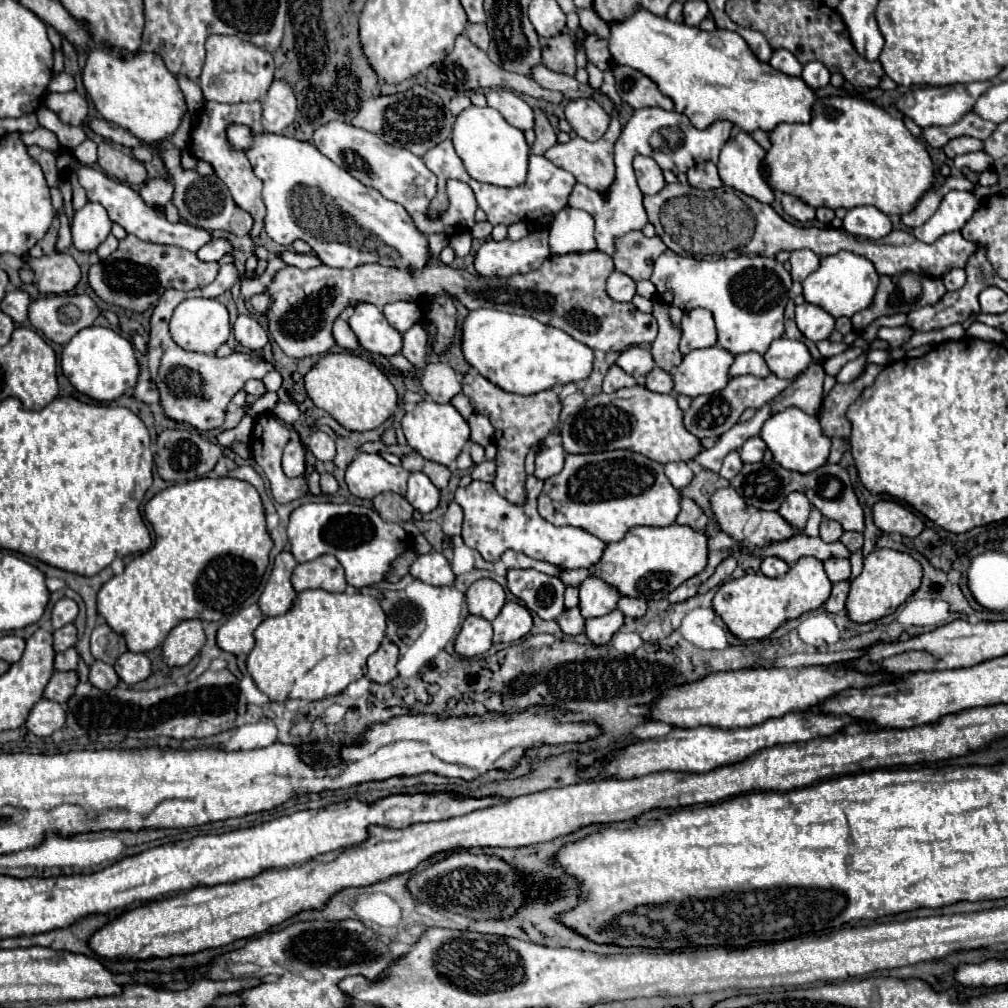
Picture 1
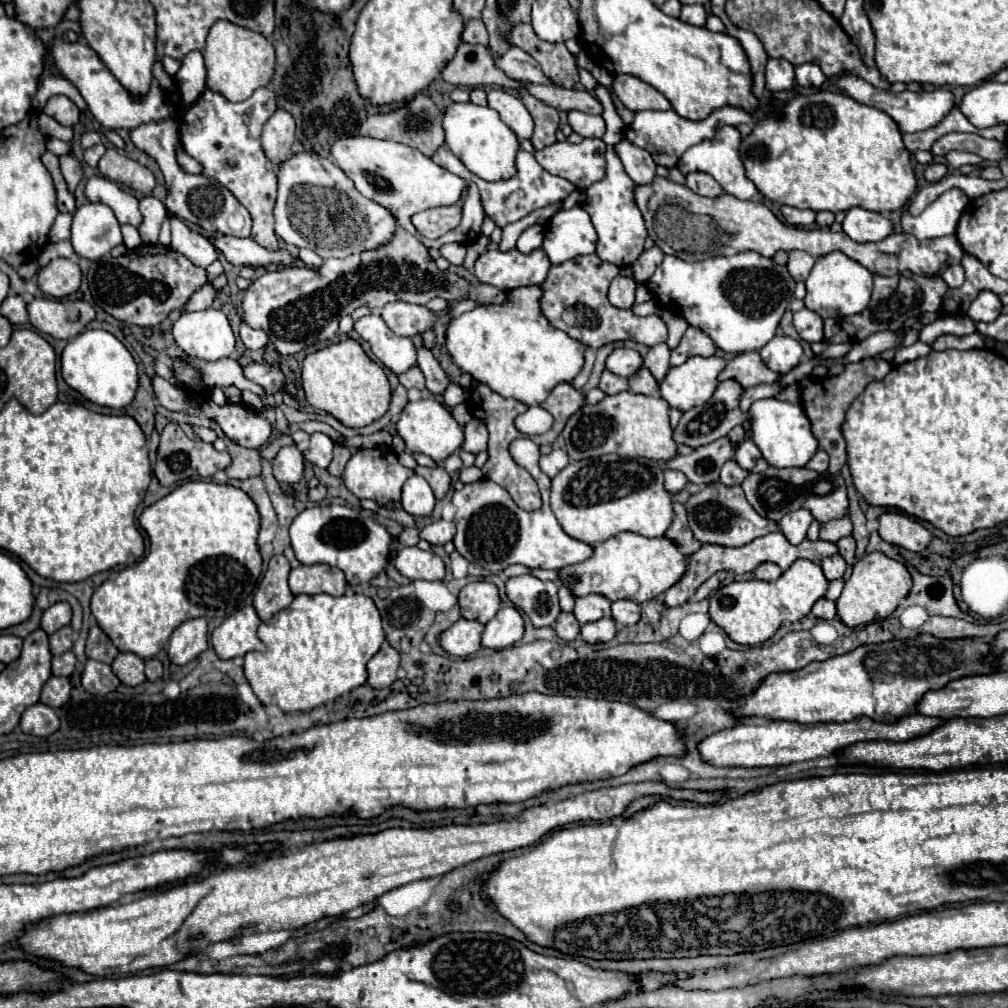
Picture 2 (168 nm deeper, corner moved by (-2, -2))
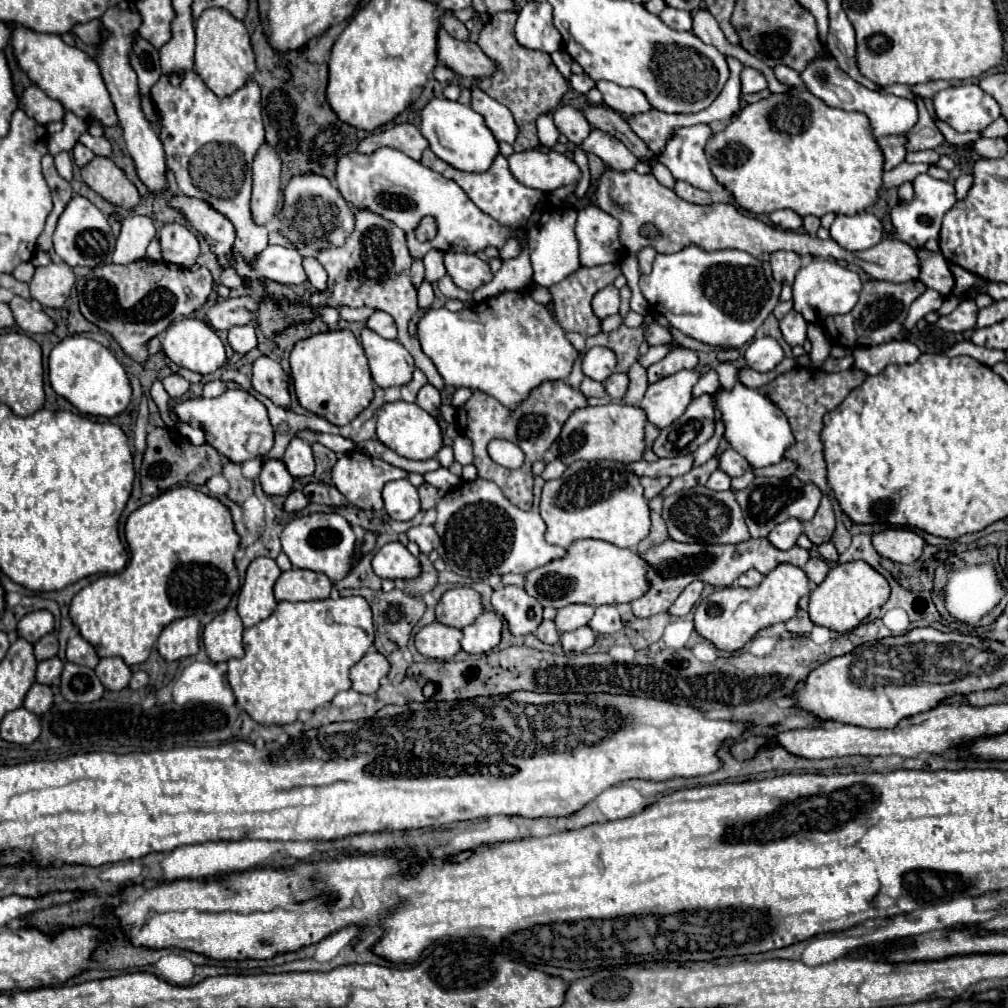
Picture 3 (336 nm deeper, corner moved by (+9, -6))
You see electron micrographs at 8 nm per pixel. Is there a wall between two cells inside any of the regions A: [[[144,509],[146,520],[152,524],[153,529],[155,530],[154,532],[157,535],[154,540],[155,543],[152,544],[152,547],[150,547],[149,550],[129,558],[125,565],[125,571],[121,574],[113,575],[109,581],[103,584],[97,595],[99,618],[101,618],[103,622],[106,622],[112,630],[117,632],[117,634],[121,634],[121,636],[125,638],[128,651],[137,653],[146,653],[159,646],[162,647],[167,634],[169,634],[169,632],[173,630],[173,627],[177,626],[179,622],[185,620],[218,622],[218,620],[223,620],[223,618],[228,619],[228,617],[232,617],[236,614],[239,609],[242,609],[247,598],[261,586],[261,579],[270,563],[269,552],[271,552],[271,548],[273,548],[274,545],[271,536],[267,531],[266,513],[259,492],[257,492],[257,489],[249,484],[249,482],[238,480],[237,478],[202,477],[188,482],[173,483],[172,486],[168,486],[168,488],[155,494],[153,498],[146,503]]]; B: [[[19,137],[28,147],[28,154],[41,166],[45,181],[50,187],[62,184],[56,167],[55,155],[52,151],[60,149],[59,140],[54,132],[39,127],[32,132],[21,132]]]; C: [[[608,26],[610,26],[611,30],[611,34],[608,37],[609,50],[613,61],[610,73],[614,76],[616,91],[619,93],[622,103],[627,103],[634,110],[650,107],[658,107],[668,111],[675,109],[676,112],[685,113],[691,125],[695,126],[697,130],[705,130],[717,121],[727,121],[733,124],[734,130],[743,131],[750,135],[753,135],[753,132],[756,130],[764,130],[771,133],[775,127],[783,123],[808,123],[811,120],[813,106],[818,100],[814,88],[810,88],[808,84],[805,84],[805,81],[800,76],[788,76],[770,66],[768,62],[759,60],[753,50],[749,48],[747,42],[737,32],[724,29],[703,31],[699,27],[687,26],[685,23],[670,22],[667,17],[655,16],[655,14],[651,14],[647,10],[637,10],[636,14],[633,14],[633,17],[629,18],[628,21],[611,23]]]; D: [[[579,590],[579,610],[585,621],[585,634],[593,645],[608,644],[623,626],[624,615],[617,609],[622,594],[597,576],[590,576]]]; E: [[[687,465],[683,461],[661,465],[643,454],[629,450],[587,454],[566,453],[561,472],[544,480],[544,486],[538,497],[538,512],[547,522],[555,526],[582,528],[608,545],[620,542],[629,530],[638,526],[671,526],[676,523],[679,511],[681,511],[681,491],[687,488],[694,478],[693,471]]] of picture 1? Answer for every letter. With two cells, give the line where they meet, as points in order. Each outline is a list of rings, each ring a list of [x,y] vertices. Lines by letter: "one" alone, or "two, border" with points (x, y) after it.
A: one
B: two, border (28, 147), (36, 144), (51, 151)
C: two, border (613, 63), (631, 65), (642, 71), (674, 103), (675, 108)
D: two, border (616, 609), (603, 615), (586, 619)
E: two, border (664, 465), (663, 471), (666, 477), (680, 491)

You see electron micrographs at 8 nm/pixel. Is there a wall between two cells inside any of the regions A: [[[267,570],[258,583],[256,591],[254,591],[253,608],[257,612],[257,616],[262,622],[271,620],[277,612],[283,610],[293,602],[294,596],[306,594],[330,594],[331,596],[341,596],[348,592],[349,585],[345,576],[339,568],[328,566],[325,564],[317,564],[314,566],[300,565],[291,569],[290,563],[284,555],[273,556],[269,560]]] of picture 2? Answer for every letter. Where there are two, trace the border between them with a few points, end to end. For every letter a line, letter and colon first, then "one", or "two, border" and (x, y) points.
A: two, border (292, 569), (288, 574), (287, 583), (288, 588), (294, 595)

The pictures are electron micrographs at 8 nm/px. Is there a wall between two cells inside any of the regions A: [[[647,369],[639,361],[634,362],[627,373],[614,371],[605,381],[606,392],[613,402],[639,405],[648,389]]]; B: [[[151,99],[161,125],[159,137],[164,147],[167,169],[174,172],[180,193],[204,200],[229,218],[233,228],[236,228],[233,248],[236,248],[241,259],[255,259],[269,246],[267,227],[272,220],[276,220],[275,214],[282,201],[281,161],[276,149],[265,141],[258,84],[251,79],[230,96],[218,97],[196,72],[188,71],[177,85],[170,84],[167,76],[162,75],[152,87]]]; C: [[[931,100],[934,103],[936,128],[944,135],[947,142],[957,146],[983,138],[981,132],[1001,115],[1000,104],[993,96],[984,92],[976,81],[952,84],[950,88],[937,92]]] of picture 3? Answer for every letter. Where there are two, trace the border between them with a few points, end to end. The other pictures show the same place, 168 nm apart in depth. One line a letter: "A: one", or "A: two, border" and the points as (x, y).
A: two, border (627, 373), (628, 384), (622, 400)
B: two, border (265, 141), (257, 148), (251, 161), (250, 207), (252, 218), (258, 224), (267, 225)
C: two, border (935, 118), (942, 119), (960, 132), (978, 131), (980, 133)

